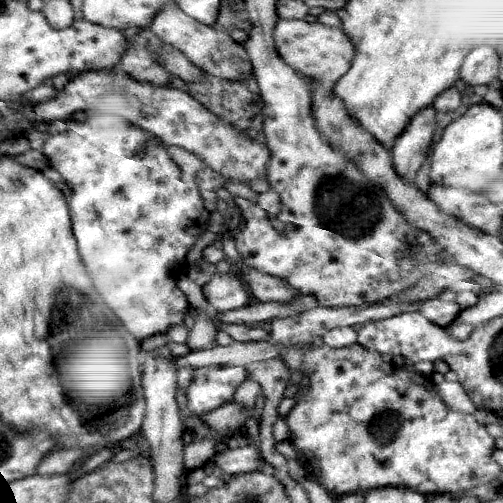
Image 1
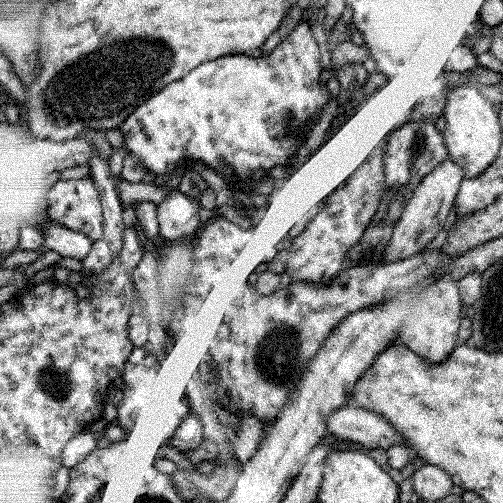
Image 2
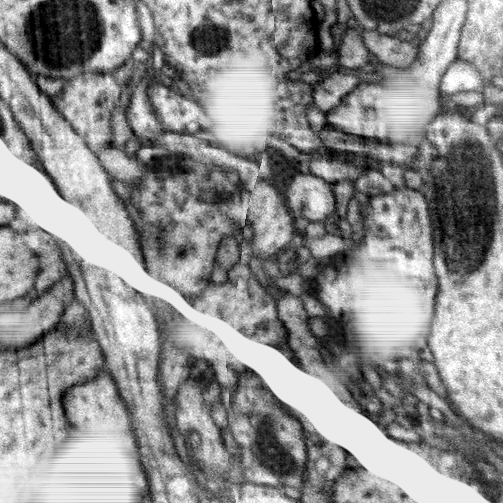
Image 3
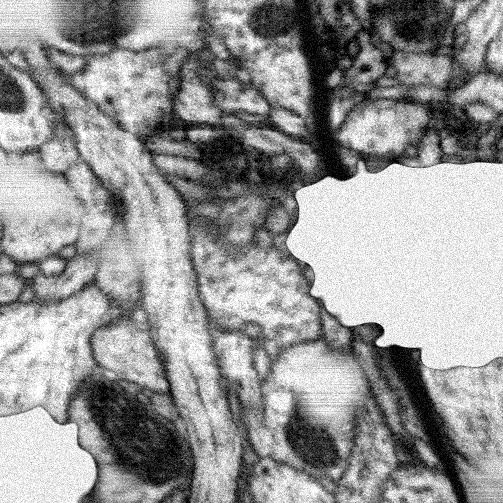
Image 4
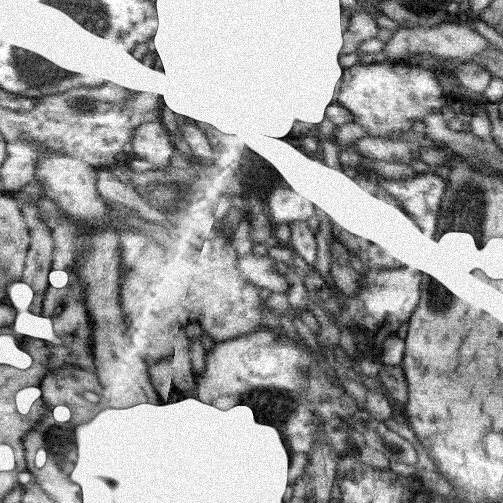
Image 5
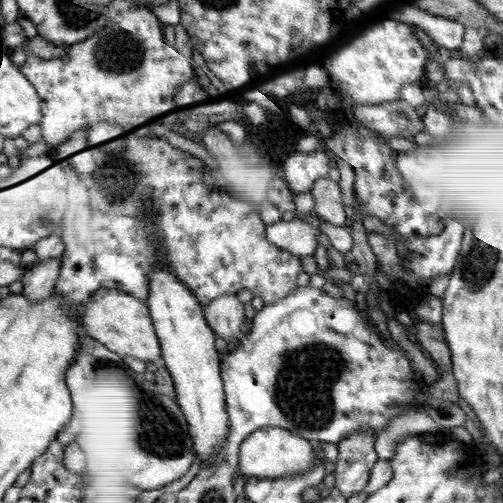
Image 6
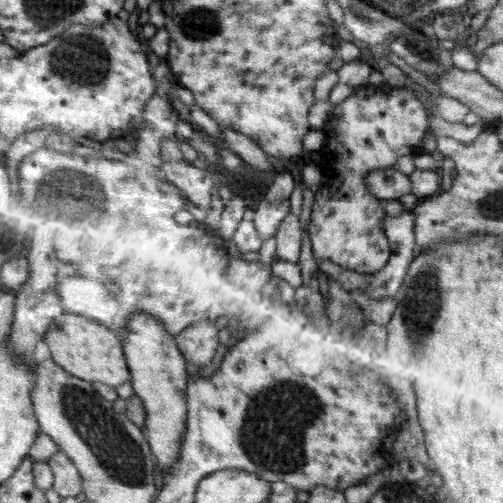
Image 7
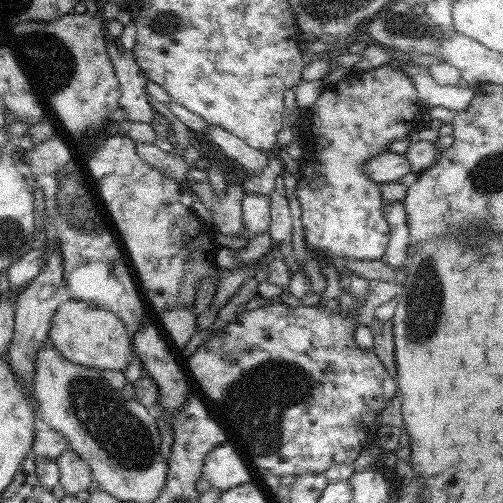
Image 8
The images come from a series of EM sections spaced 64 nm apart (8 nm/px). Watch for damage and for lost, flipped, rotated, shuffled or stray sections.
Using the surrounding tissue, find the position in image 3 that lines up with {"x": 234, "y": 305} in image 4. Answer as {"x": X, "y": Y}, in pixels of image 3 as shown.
{"x": 190, "y": 344}

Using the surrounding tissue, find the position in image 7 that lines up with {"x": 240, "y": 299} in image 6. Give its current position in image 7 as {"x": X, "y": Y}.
{"x": 215, "y": 332}

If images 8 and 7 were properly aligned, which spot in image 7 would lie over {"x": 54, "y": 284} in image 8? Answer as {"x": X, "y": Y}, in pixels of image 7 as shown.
{"x": 45, "y": 294}

